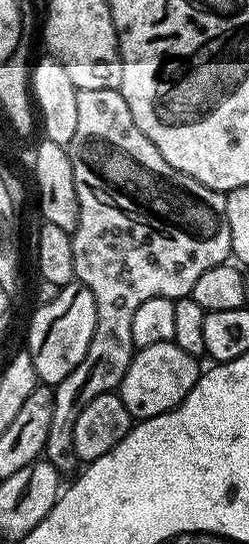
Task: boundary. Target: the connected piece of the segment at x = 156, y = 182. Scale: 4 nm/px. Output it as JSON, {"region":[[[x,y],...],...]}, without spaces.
{"region":[[[106,88],[77,90],[76,95],[78,96],[78,125],[74,131],[74,140],[66,147],[70,156],[70,164],[74,168],[74,188],[78,192],[78,224],[76,229],[71,231],[72,247],[74,248],[74,272],[76,273],[75,281],[90,288],[90,296],[94,296],[96,323],[94,324],[94,336],[90,340],[90,348],[86,348],[86,356],[82,360],[82,364],[78,364],[78,368],[74,368],[74,372],[70,372],[70,376],[66,376],[66,380],[62,380],[54,387],[54,420],[50,420],[50,432],[46,435],[43,457],[59,472],[72,469],[75,471],[78,466],[78,459],[74,452],[74,420],[78,420],[78,412],[82,412],[82,408],[86,408],[86,404],[90,404],[90,400],[94,400],[94,396],[113,393],[119,387],[122,376],[126,376],[126,368],[134,353],[130,336],[130,320],[134,320],[136,309],[151,298],[175,300],[189,297],[194,283],[198,281],[198,276],[202,276],[202,272],[207,272],[210,268],[225,265],[232,253],[230,224],[226,220],[225,195],[219,190],[206,188],[206,184],[198,184],[198,180],[186,176],[186,172],[178,172],[178,168],[166,164],[166,156],[162,156],[162,152],[158,152],[158,148],[154,148],[154,144],[145,136],[142,128],[138,128],[138,124],[134,124],[134,116],[130,116],[130,104],[126,104],[126,100],[120,95],[119,90],[107,90]]]}

